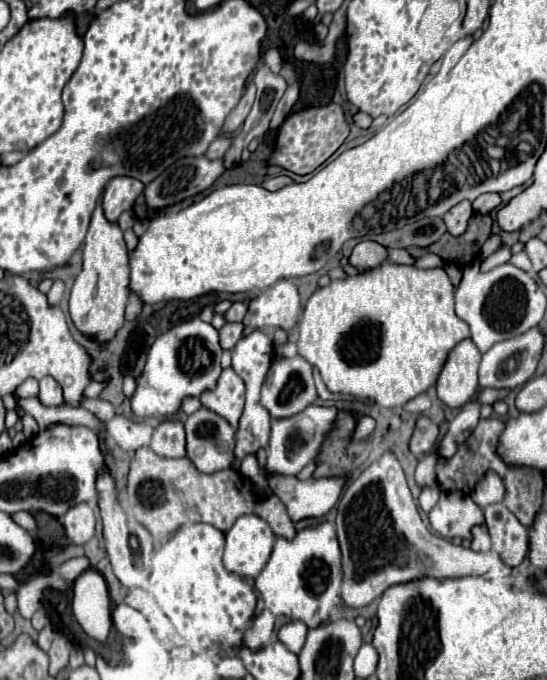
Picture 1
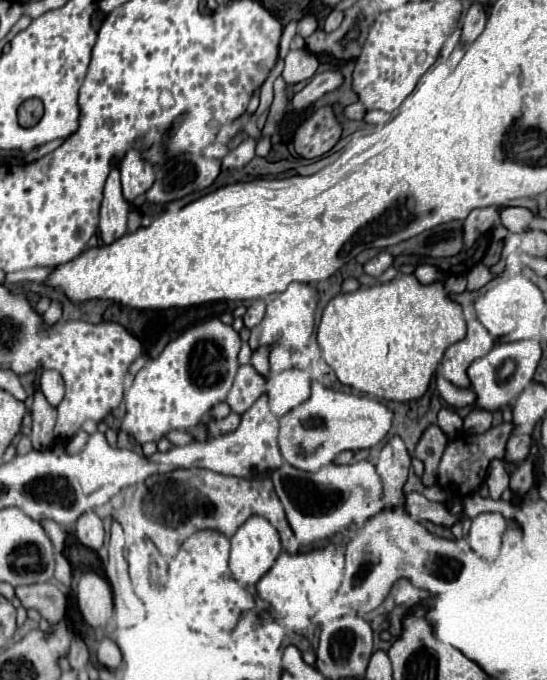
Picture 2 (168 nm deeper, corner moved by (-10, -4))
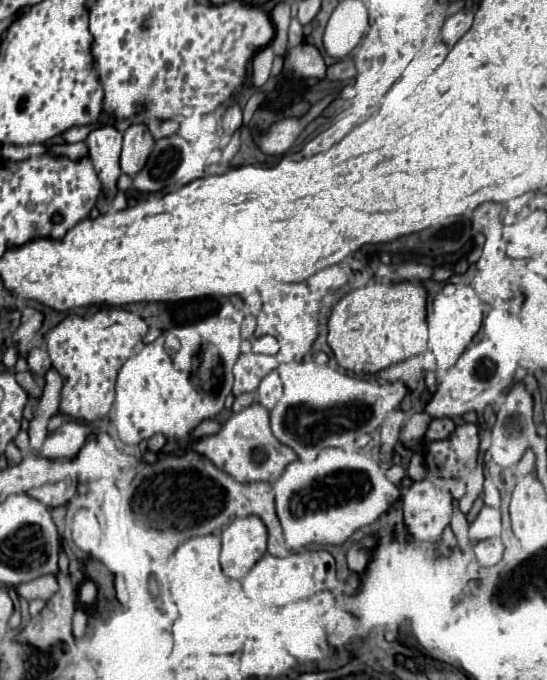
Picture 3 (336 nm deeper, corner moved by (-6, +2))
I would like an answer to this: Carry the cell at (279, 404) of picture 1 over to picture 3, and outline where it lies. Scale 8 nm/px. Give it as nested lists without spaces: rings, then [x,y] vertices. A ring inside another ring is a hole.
[[[270,372],[268,376],[264,376],[264,380],[258,386],[258,402],[264,408],[274,408],[274,404],[280,400],[282,396],[282,382],[280,376],[276,372]]]

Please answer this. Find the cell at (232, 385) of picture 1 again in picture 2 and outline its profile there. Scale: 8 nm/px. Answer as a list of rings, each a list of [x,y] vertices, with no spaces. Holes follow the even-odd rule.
[[[240,366],[234,378],[234,386],[228,392],[228,406],[234,414],[242,416],[266,390],[266,380],[250,366]]]

